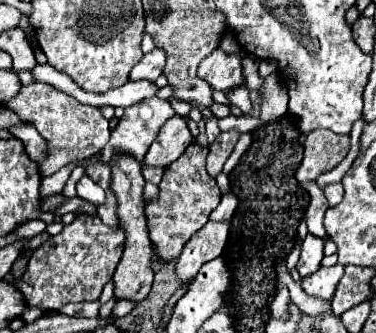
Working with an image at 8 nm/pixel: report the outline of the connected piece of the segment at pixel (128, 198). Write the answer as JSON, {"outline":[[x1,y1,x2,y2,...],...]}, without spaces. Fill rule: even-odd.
{"outline":[[116,154,109,167,111,167,111,191,117,197,117,217,119,225,125,231,125,251,117,265,117,271,113,275,115,281,115,295,119,299,131,299,131,301,143,301,151,289,153,283,153,271,151,271,151,239,147,231,147,217,143,207,143,187,145,179,141,175,141,163,133,159,133,155]]}

